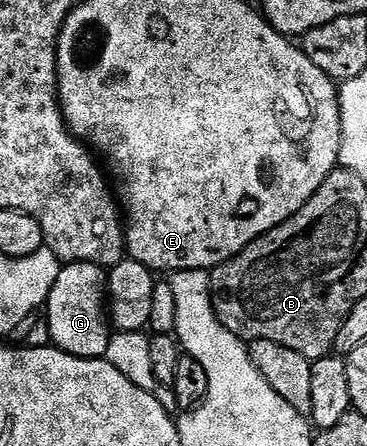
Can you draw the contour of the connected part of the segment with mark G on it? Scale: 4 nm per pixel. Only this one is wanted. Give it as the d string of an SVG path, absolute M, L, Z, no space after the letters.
M71 262L63 265L56 284L52 284L44 315L50 329L49 341L59 350L81 358L105 358L112 327L108 321L106 297L107 271L91 262Z

